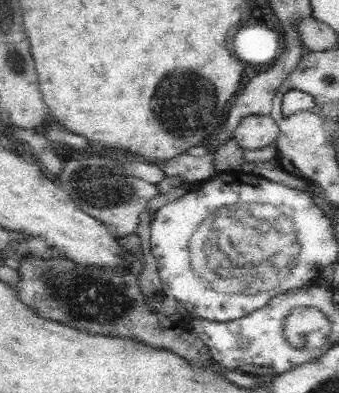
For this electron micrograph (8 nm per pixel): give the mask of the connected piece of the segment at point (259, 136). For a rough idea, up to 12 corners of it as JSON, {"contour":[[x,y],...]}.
{"contour":[[247,115],[235,128],[235,142],[263,150],[280,135],[270,115]]}

